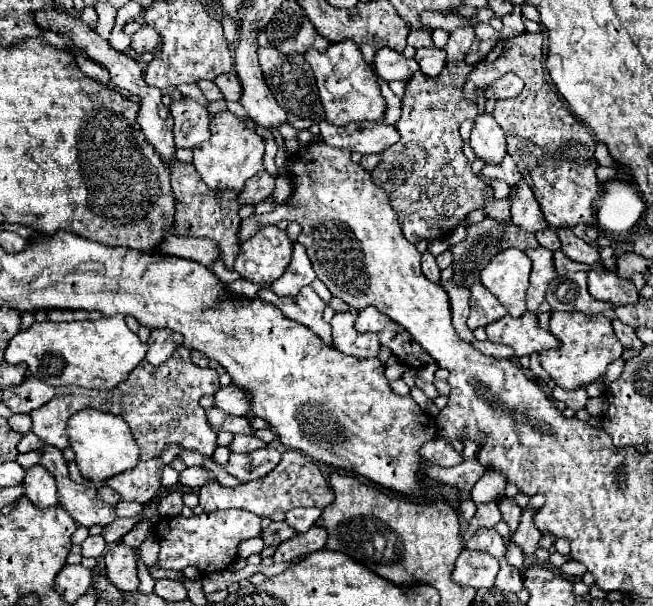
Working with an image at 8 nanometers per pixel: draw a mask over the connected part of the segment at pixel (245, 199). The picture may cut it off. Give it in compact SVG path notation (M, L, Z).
M268 173L256 175L238 193L238 203L240 205L256 205L256 203L264 201L266 197L270 197L272 191L274 191L274 177Z

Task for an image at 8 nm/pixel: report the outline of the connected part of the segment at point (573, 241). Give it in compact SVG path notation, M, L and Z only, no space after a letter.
M558 229L558 237L562 241L562 253L576 261L576 263L584 263L584 265L594 265L600 261L600 255L598 255L598 249L588 245L584 239L576 237L572 233L572 229Z

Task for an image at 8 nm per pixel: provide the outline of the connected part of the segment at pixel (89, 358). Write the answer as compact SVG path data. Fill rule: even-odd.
M122 315L100 317L98 321L72 321L72 323L34 323L30 329L16 333L6 347L6 361L10 365L26 363L30 375L44 383L58 385L80 385L86 389L112 389L126 375L144 361L146 343L138 339L126 327Z

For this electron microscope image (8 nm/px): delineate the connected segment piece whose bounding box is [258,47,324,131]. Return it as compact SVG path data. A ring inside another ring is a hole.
M260 47L258 55L260 55L260 67L264 71L264 79L272 91L272 95L276 97L278 105L286 111L288 123L300 131L300 129L310 129L312 125L324 121L324 107L320 103L316 79L312 75L310 65L304 61L304 57L302 55L284 57L274 47Z

